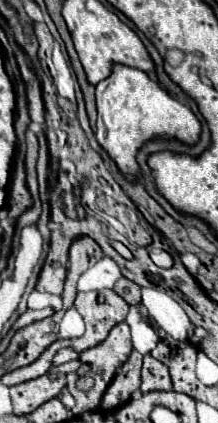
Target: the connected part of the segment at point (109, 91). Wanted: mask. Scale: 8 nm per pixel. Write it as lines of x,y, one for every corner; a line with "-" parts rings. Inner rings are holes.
113,66
113,74
97,84
97,142
115,160
127,180
141,178
137,154
149,140
179,140
193,146
199,140
201,124
197,116
179,104
151,76
129,66

